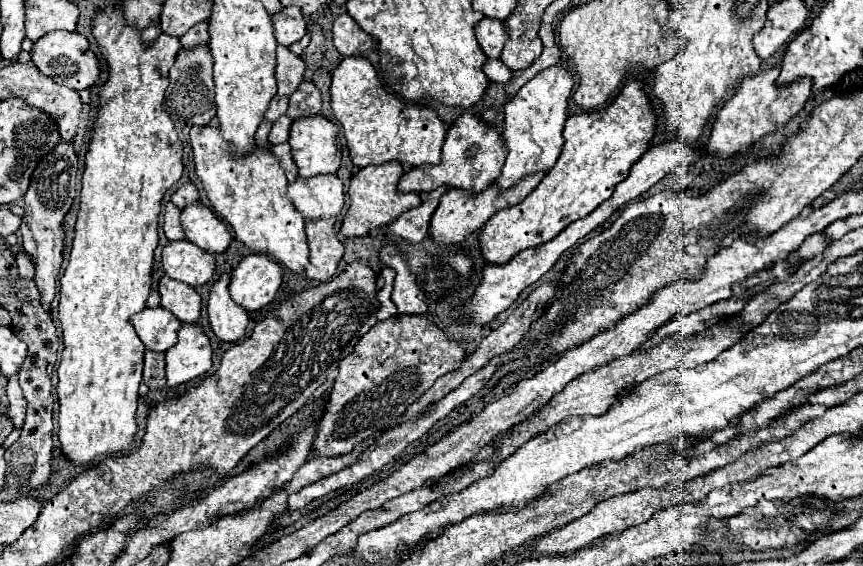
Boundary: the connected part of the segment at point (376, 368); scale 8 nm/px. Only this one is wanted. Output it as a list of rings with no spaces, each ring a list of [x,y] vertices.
[[[396,314],[378,322],[360,338],[354,354],[340,362],[326,412],[318,424],[312,454],[334,456],[354,450],[358,442],[394,424],[410,404],[414,404],[440,376],[456,370],[464,358],[464,346],[448,338],[424,316]]]

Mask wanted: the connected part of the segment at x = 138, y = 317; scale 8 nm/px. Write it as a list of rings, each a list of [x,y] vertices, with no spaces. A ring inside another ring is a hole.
[[[162,306],[140,310],[130,318],[130,324],[138,332],[146,350],[166,352],[178,340],[176,334],[180,328],[180,320]]]

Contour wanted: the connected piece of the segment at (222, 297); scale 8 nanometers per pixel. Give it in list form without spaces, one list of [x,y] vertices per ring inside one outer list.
[[[222,272],[220,278],[210,286],[210,328],[224,342],[238,342],[240,338],[244,338],[244,330],[248,326],[248,312],[230,298],[228,284],[230,274]]]

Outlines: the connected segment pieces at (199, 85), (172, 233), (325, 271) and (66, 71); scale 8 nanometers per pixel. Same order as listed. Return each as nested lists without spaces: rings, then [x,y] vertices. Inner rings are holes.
[[[196,46],[192,50],[178,50],[176,62],[170,68],[170,86],[166,90],[166,106],[170,114],[190,124],[210,124],[216,116],[214,82],[212,82],[212,54],[208,46]]]
[[[168,202],[166,204],[166,210],[164,210],[164,234],[168,240],[184,240],[184,230],[180,226],[180,210]]]
[[[318,218],[314,222],[306,222],[306,236],[310,256],[304,272],[310,280],[326,282],[334,276],[344,254],[344,244],[334,234],[334,218]]]
[[[54,32],[54,34],[42,36],[38,42],[34,42],[30,60],[44,76],[52,78],[56,84],[64,84],[74,90],[90,88],[100,76],[100,64],[94,52],[90,50],[88,40],[78,32]]]

